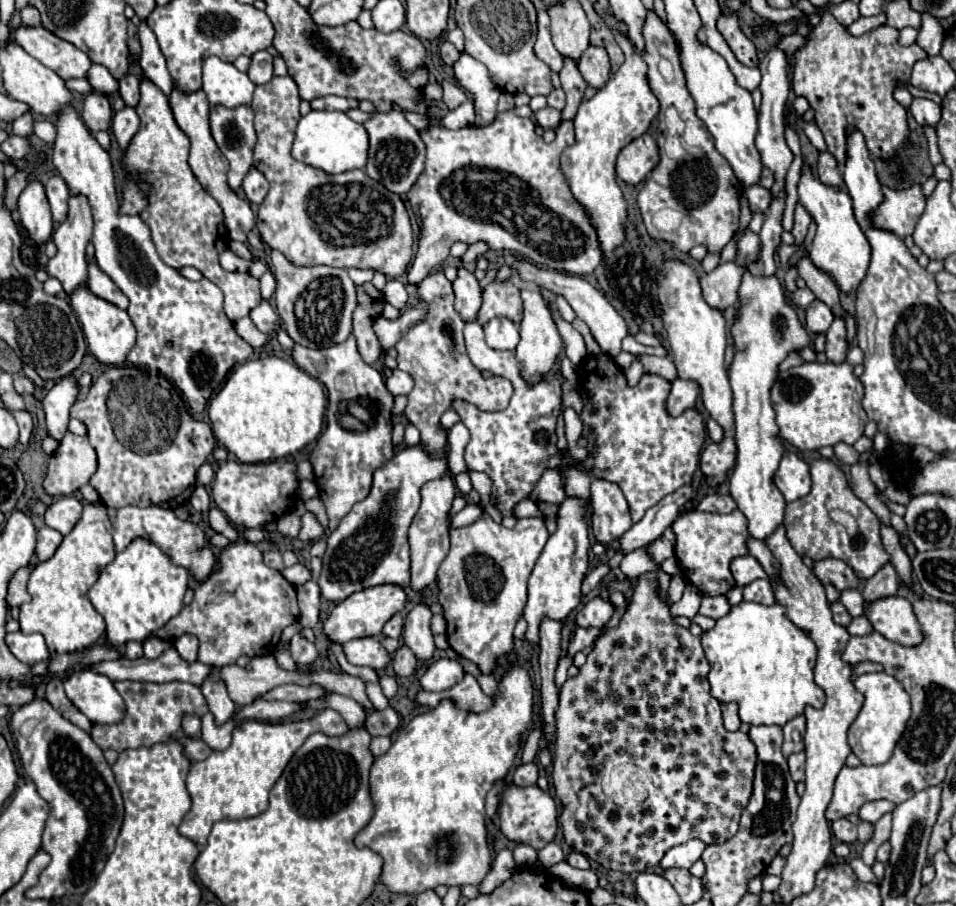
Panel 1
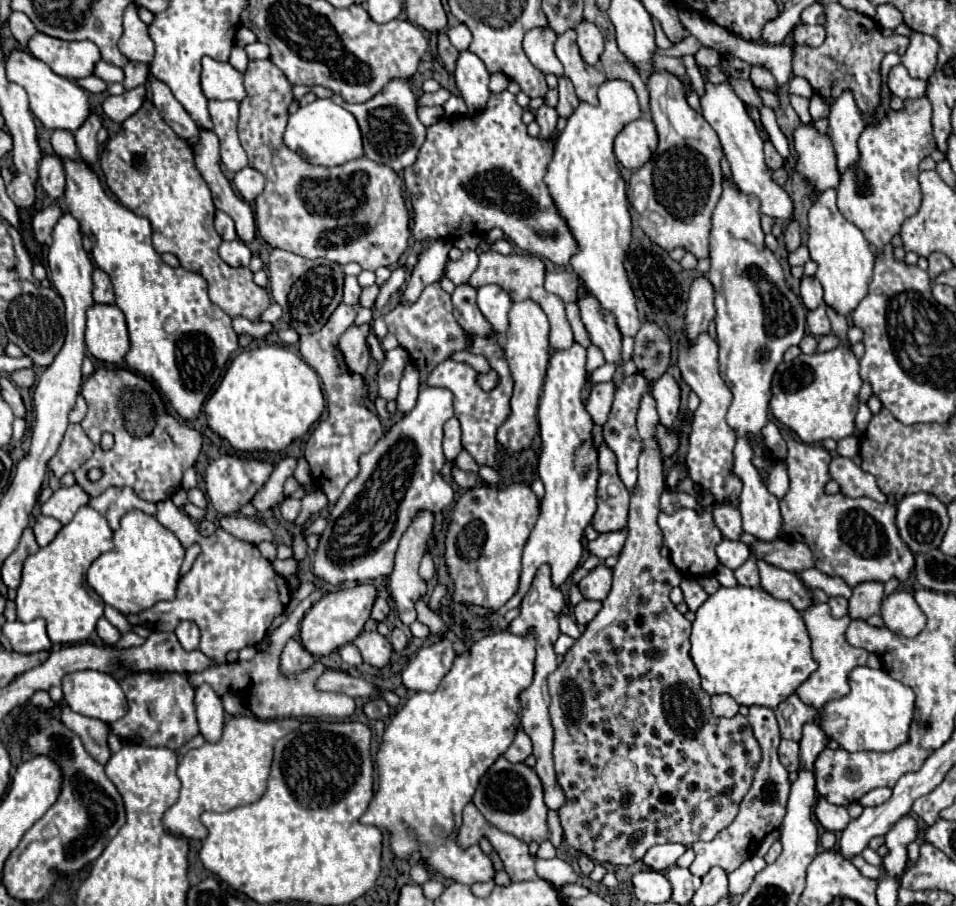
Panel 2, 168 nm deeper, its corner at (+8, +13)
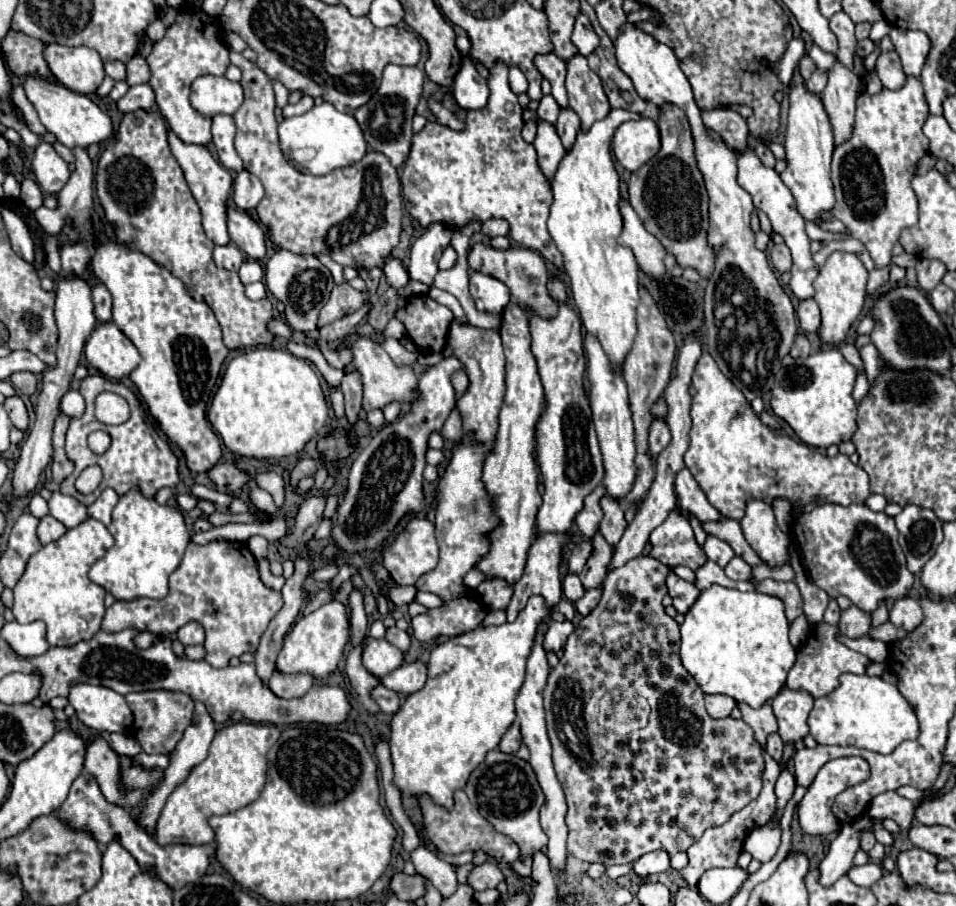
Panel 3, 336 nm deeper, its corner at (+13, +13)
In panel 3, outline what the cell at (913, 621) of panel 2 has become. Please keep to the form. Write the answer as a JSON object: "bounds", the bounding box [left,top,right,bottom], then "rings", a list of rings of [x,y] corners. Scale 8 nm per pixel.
{"bounds":[889,597,923,631],"rings":[[[903,597],[897,599],[889,609],[889,621],[899,629],[913,631],[923,621],[923,611],[915,599]]]}

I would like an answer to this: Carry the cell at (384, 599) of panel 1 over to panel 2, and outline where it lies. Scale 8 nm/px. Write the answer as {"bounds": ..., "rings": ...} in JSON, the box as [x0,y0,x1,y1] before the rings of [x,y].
{"bounds":[300,585,376,657],"rings":[[[356,585],[352,589],[340,589],[334,593],[328,593],[318,603],[312,605],[312,609],[304,615],[300,623],[300,643],[302,647],[314,655],[314,657],[326,657],[338,647],[342,647],[348,641],[354,641],[362,629],[364,623],[370,617],[370,609],[376,599],[376,587],[374,585]]]}

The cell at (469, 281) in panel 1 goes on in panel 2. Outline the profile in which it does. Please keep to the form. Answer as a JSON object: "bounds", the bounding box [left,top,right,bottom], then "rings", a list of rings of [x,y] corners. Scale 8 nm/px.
{"bounds":[452,285,498,349],"rings":[[[458,285],[452,293],[454,317],[466,335],[466,349],[472,349],[474,337],[498,337],[492,325],[484,319],[476,305],[476,289],[470,285]]]}

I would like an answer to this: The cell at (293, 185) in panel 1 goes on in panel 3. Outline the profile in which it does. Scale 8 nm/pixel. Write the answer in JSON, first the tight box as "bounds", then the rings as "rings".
{"bounds":[231,51,401,269],"rings":[[[231,51],[231,63],[243,73],[241,87],[245,101],[235,117],[235,149],[249,173],[257,175],[265,187],[265,197],[257,205],[257,217],[267,227],[267,237],[295,255],[325,253],[339,265],[361,269],[383,267],[401,235],[401,183],[395,167],[383,153],[369,151],[355,165],[333,169],[323,177],[303,173],[293,167],[279,149],[275,121],[273,81],[253,61]]]}

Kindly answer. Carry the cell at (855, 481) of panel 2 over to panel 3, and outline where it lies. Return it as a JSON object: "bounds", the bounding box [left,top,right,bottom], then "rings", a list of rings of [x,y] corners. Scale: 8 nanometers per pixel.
{"bounds":[685,353,869,519],"rings":[[[703,353],[695,373],[693,373],[693,387],[697,389],[693,403],[691,403],[691,419],[693,427],[689,431],[691,445],[685,453],[685,465],[705,491],[709,503],[719,509],[729,519],[741,519],[745,515],[745,501],[747,499],[763,499],[771,503],[773,497],[787,497],[789,501],[797,501],[807,505],[813,497],[819,497],[823,503],[837,503],[837,505],[851,505],[851,503],[865,503],[869,497],[869,477],[867,473],[853,465],[847,455],[827,457],[821,455],[815,447],[799,443],[785,433],[775,433],[771,427],[765,427],[747,405],[745,395],[719,371],[713,357]]]}

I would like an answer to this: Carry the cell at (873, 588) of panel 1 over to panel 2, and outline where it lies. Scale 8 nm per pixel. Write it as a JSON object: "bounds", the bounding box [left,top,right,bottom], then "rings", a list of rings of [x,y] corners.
{"bounds":[850,583,884,621],"rings":[[[860,583],[852,589],[850,597],[850,619],[862,619],[866,621],[872,615],[880,613],[882,597],[884,597],[884,585],[882,583]]]}

